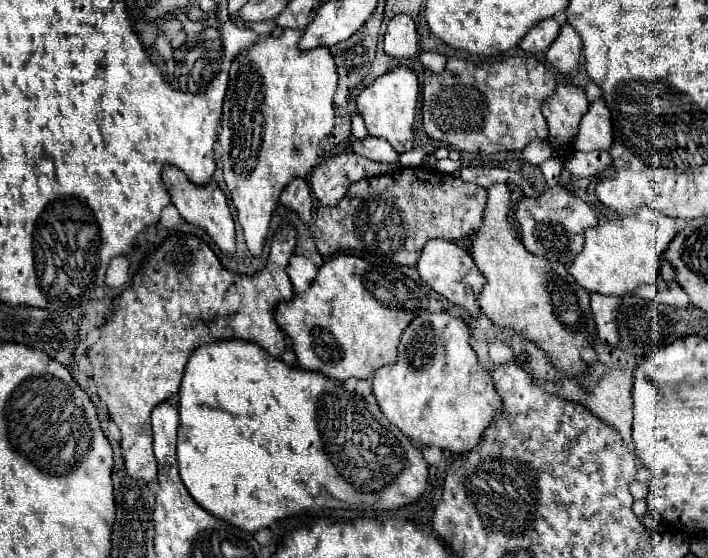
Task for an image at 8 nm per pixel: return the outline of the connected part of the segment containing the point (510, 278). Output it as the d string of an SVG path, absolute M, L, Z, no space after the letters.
M492 183L488 187L480 229L472 237L472 259L486 279L480 293L480 307L498 327L522 331L526 339L536 341L564 373L582 373L586 363L580 359L580 349L592 345L596 333L590 311L590 293L584 287L578 287L578 281L570 277L564 265L554 265L546 257L532 255L522 247L510 211L508 185Z

